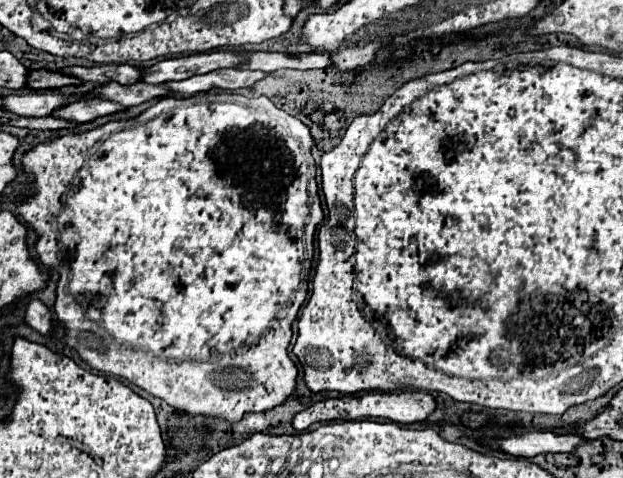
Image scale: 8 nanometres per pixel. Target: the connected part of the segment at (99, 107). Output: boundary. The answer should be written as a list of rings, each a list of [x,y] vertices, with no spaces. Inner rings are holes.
[[[89,99],[89,101],[75,101],[65,107],[59,107],[57,111],[53,111],[53,117],[75,121],[75,123],[85,123],[85,121],[93,121],[101,115],[109,115],[109,113],[115,113],[121,109],[125,109],[125,107],[121,107],[119,103],[113,105],[105,99]]]

